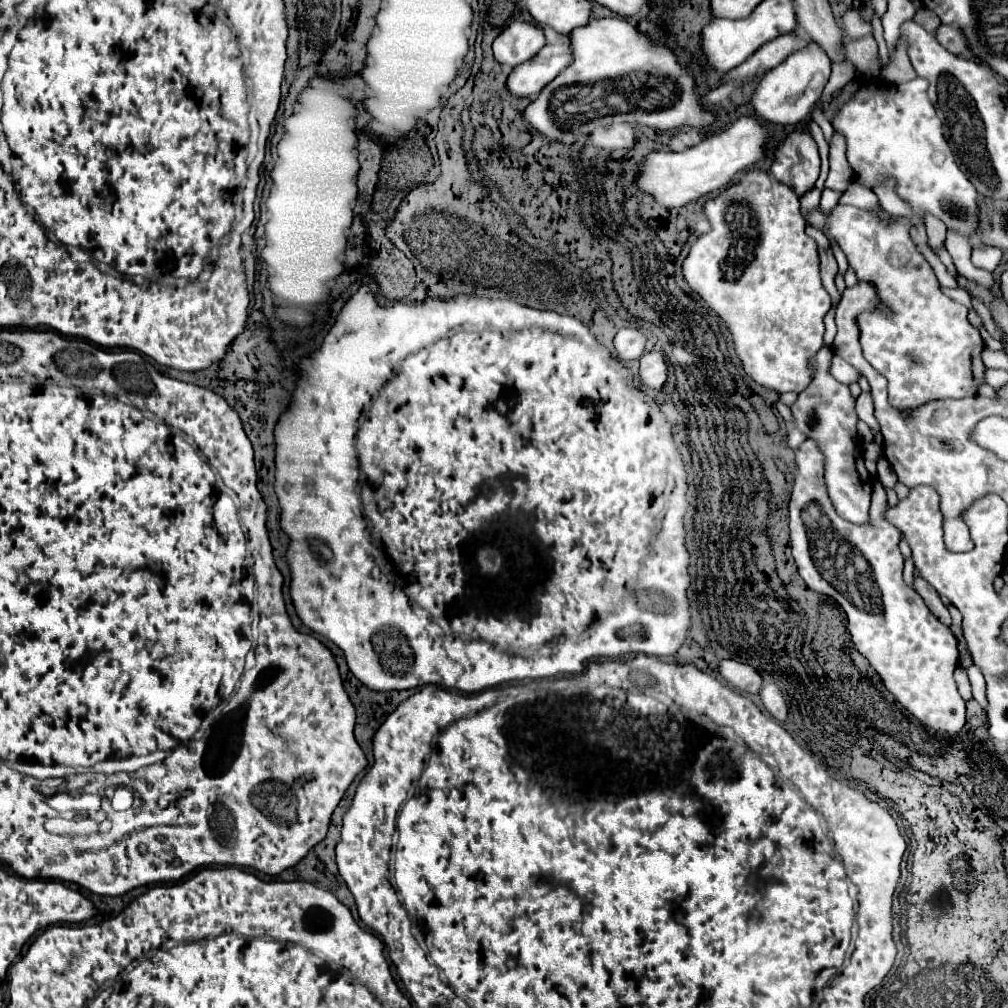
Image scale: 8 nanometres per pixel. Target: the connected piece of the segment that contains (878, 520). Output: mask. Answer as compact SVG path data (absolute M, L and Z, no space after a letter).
M805 440L795 450L795 484L789 500L789 530L791 530L791 550L805 584L823 596L829 596L847 614L849 634L855 650L869 660L873 670L883 680L885 688L897 698L897 702L929 732L957 734L965 724L965 702L959 696L957 682L953 678L959 666L957 638L951 628L941 624L931 610L925 606L923 598L905 586L903 582L903 556L899 552L901 530L885 522L884 512L888 506L886 494L872 494L870 521L868 524L851 524L837 516L823 482L823 458L813 440Z

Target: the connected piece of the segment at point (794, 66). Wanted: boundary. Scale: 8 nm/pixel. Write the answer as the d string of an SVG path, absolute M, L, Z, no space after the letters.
M811 42L805 50L793 52L783 64L777 68L769 70L757 84L753 96L751 96L751 106L755 110L755 116L761 122L769 124L799 124L809 116L811 106L819 100L827 80L831 74L831 60L825 54L821 46Z

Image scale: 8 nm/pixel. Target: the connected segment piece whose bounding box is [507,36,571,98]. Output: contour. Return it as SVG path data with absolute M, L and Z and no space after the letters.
M563 36L559 44L545 46L537 56L513 68L507 78L509 94L517 98L533 98L571 62L569 40Z

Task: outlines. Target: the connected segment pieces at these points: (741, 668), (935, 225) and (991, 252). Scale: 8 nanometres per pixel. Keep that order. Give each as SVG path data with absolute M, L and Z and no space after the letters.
M721 660L719 662L719 674L733 688L743 690L743 692L751 692L751 694L757 694L761 688L761 682L763 682L759 672L753 666L737 662L737 660Z
M927 214L925 217L927 241L933 250L939 249L943 246L946 239L947 229L945 225L931 214Z
M985 246L985 248L979 248L979 250L973 250L971 254L971 262L977 266L977 268L983 268L983 270L989 270L993 272L995 266L999 264L1003 252L999 248L993 248L993 246Z

